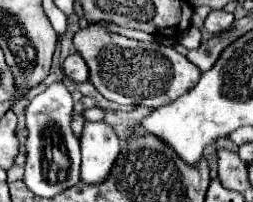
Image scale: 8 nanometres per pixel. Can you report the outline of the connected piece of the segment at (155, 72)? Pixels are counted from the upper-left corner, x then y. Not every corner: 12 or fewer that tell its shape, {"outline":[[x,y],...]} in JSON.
{"outline":[[89,24],[73,46],[117,104],[159,108],[201,70],[175,48]]}

